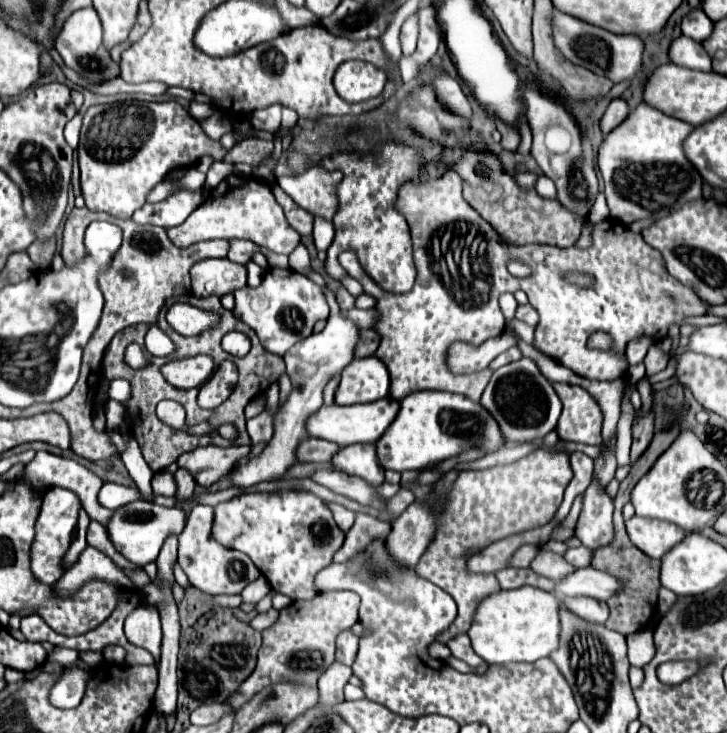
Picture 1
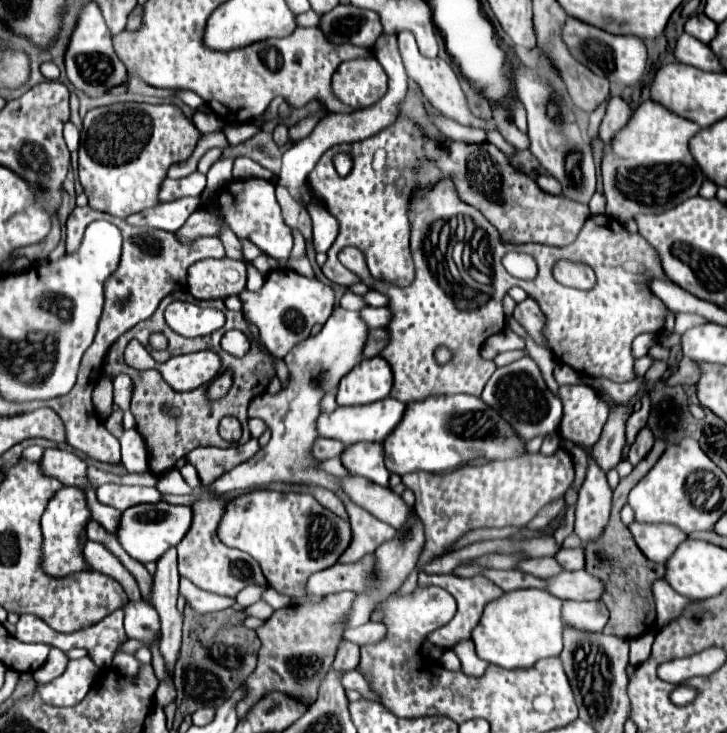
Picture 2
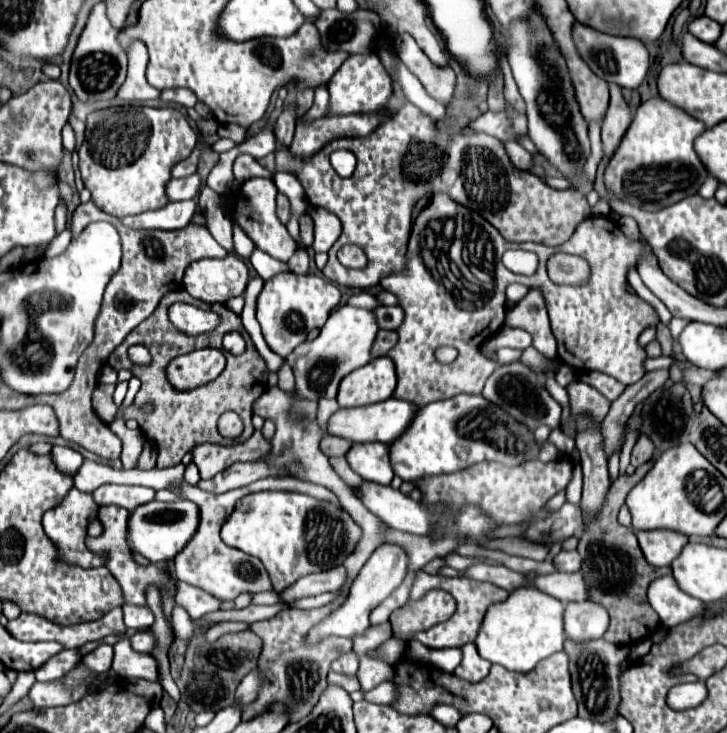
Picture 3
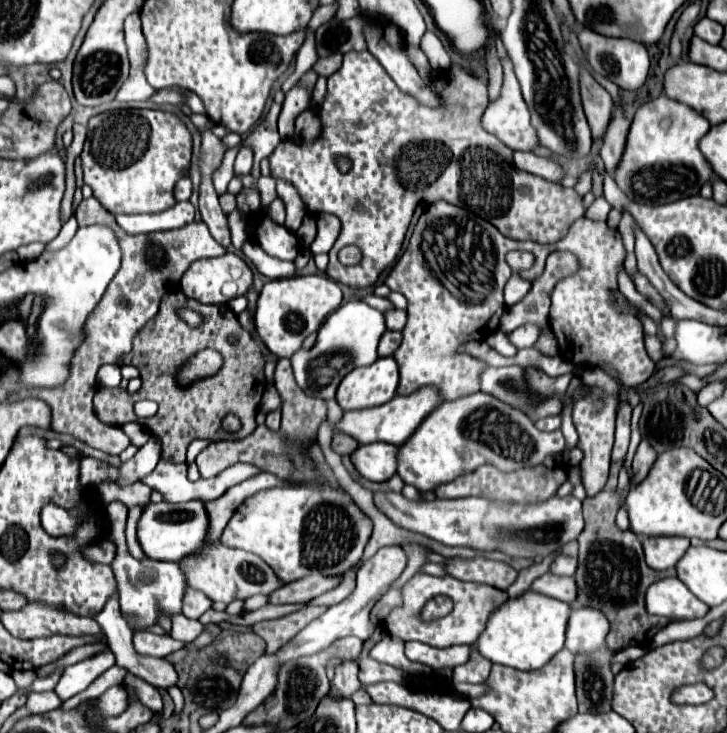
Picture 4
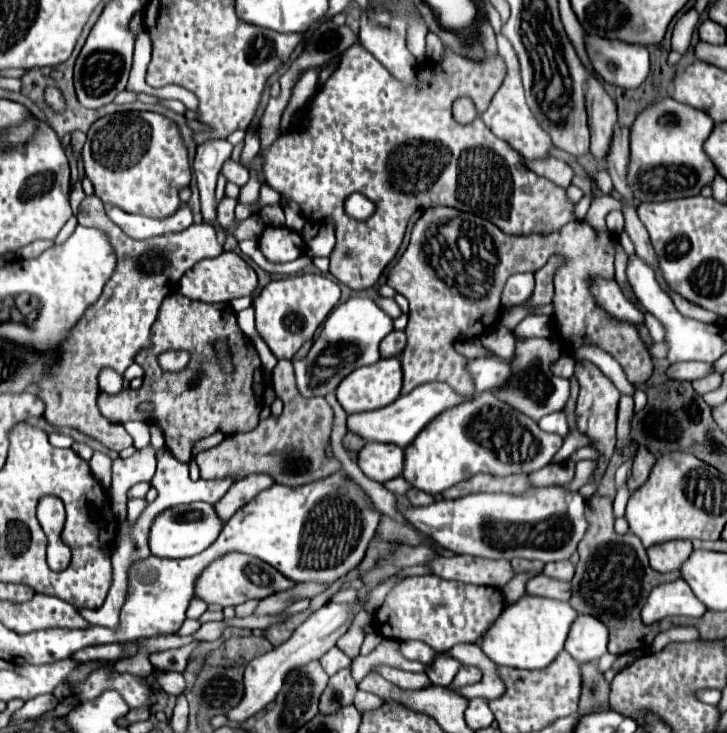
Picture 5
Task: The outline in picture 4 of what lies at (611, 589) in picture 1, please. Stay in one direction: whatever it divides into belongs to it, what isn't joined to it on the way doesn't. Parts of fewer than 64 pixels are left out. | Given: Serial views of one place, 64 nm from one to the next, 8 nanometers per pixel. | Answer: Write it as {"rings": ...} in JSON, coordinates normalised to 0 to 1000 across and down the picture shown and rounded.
{"rings":[[[751,780],[748,786],[737,789],[732,794],[732,805],[773,819],[779,824],[790,821],[790,813],[795,813],[795,799],[790,797],[790,789],[779,789],[779,786],[762,786],[757,780]]]}

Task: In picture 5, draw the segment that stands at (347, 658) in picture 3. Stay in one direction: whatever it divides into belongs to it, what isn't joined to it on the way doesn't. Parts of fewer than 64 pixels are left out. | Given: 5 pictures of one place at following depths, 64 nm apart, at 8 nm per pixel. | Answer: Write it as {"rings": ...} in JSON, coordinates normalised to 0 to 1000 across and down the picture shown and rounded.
{"rings":[[[481,911],[465,914],[454,925],[454,930],[440,952],[440,971],[462,971],[470,963],[481,963],[490,944],[492,944],[492,933],[484,925]]]}

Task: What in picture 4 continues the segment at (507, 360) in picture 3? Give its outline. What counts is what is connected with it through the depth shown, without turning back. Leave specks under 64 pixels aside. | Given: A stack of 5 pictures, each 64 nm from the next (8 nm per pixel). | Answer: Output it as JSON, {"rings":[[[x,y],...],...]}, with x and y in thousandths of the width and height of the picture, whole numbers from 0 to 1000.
{"rings":[[[682,450],[677,458],[671,458],[669,461],[669,467],[685,480],[685,483],[691,483],[691,486],[710,486],[710,475],[704,475],[704,469],[699,469],[699,464],[696,464],[696,456],[691,453],[691,450]]]}

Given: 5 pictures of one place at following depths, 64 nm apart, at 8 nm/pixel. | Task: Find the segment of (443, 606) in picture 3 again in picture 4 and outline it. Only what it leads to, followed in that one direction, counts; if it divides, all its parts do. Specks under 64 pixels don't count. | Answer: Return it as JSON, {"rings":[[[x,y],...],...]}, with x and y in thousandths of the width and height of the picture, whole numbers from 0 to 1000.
{"rings":[[[597,813],[594,819],[589,819],[578,835],[578,843],[583,849],[591,849],[591,846],[602,846],[613,838],[619,838],[622,832],[622,819],[613,816],[613,813]]]}

